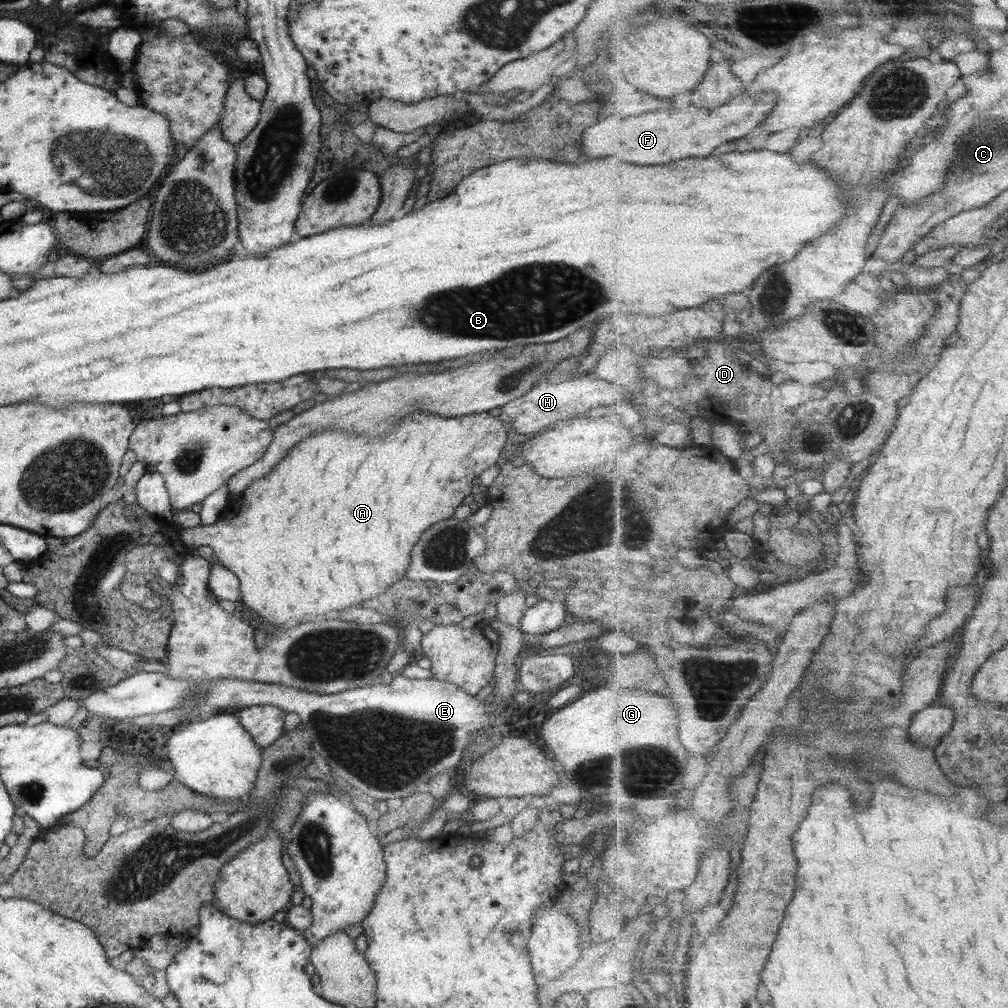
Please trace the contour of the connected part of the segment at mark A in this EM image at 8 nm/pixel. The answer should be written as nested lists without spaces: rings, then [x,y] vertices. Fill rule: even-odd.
[[[485,411],[453,418],[443,418],[430,412],[412,412],[404,416],[391,432],[385,434],[385,438],[377,438],[377,442],[375,438],[361,438],[360,434],[344,434],[338,428],[324,428],[321,432],[316,432],[313,436],[299,441],[299,444],[296,444],[287,453],[287,456],[284,456],[279,464],[271,469],[271,472],[251,481],[249,487],[233,496],[215,523],[207,526],[181,528],[179,539],[187,548],[193,550],[201,546],[211,548],[215,562],[230,570],[238,578],[239,602],[245,604],[249,614],[257,616],[259,621],[270,624],[273,628],[281,629],[281,626],[285,622],[289,623],[289,620],[299,622],[303,620],[303,616],[321,616],[331,610],[343,611],[349,606],[370,604],[371,600],[385,593],[394,582],[405,579],[410,563],[410,552],[415,543],[419,541],[419,537],[432,524],[451,517],[457,506],[468,501],[472,487],[471,481],[498,462],[501,448],[505,444],[505,425],[506,423],[500,418],[491,417]]]

